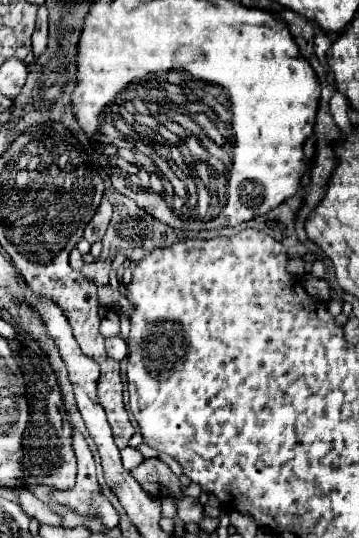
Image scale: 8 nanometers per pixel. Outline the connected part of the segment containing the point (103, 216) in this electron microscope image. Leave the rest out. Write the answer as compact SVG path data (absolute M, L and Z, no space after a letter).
M107 199L101 201L97 213L93 215L93 219L89 221L89 225L85 227L85 239L89 243L95 243L95 241L101 241L103 235L105 235L105 229L109 225L109 219L111 219L111 213L113 213L113 207Z

